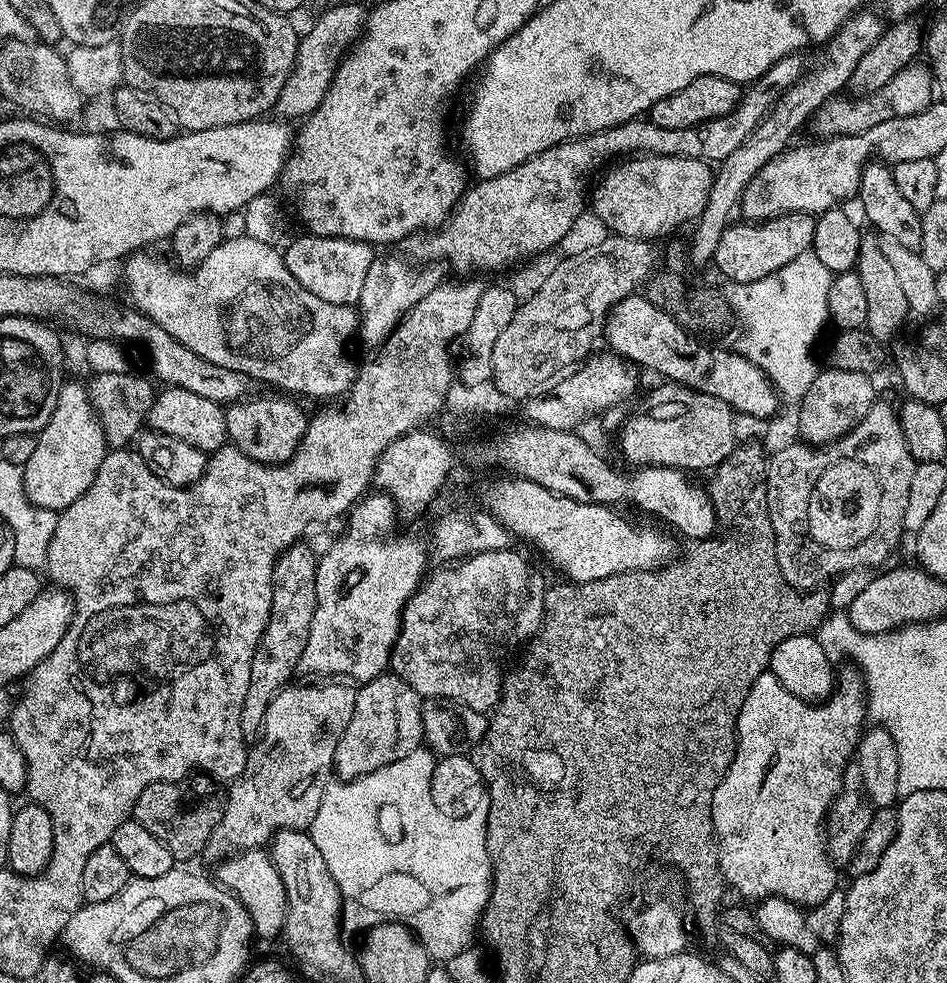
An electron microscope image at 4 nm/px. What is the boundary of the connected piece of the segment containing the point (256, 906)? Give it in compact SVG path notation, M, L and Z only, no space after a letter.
M247 848L244 852L237 852L235 856L226 856L223 860L215 865L216 873L214 879L221 888L225 888L227 892L237 896L242 902L242 906L250 914L252 919L252 930L257 937L260 936L264 940L272 940L281 935L286 922L286 910L288 903L286 902L286 886L282 886L282 878L278 874L276 867L272 862L272 857L264 848Z

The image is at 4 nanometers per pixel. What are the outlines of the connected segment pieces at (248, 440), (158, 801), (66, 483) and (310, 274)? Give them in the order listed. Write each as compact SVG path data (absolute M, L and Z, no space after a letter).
M272 394L276 396L253 395L251 398L237 400L235 404L227 405L224 417L226 418L226 430L228 440L237 448L243 450L250 458L254 458L263 464L285 464L298 450L302 438L308 429L309 417L299 408L295 399L284 394Z
M192 774L183 780L159 780L138 794L131 819L146 826L170 850L173 861L192 860L203 853L224 813L225 797L220 788L211 776L203 774Z
M72 380L69 384L61 383L58 387L58 400L54 402L54 414L50 414L50 422L36 436L34 454L30 454L30 462L22 465L24 489L34 506L42 506L57 514L69 508L86 490L90 490L90 482L94 482L94 474L98 474L98 466L102 466L102 458L106 451L106 441L102 434L102 426L92 409L87 387L83 383Z
M303 235L290 241L288 249L283 249L286 270L290 270L290 274L294 274L294 278L314 294L314 298L322 298L322 302L355 305L362 294L366 270L370 270L374 258L373 245L333 236Z

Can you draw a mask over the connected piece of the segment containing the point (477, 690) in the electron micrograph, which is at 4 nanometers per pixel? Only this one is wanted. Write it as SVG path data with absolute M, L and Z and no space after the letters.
M516 550L479 552L440 566L431 576L432 573L404 605L400 633L392 648L391 671L406 681L421 698L451 702L456 706L465 704L475 712L491 713L500 698L512 651L519 644L527 645L544 621L544 576L532 572L527 558L519 556Z

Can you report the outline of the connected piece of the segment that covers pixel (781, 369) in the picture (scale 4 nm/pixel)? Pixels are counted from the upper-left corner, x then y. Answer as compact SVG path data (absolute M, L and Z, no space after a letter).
M810 250L798 254L792 262L786 262L780 270L766 274L764 278L742 283L729 283L726 288L728 307L731 315L740 319L740 337L734 344L735 351L744 356L758 370L765 373L773 387L779 393L779 399L799 402L806 394L807 388L814 382L818 373L816 360L811 356L812 347L824 327L829 327L828 303L830 302L830 286L834 273L826 270L822 258L818 258Z

